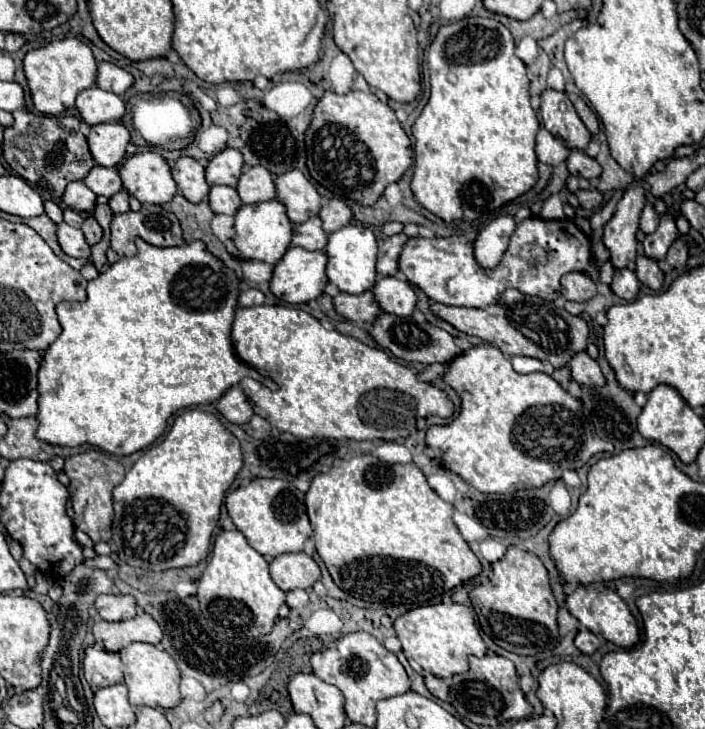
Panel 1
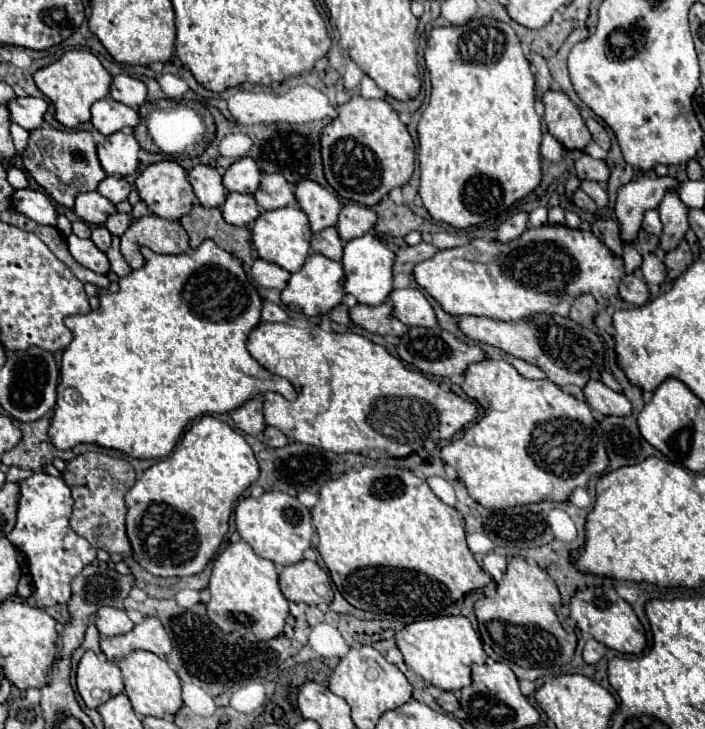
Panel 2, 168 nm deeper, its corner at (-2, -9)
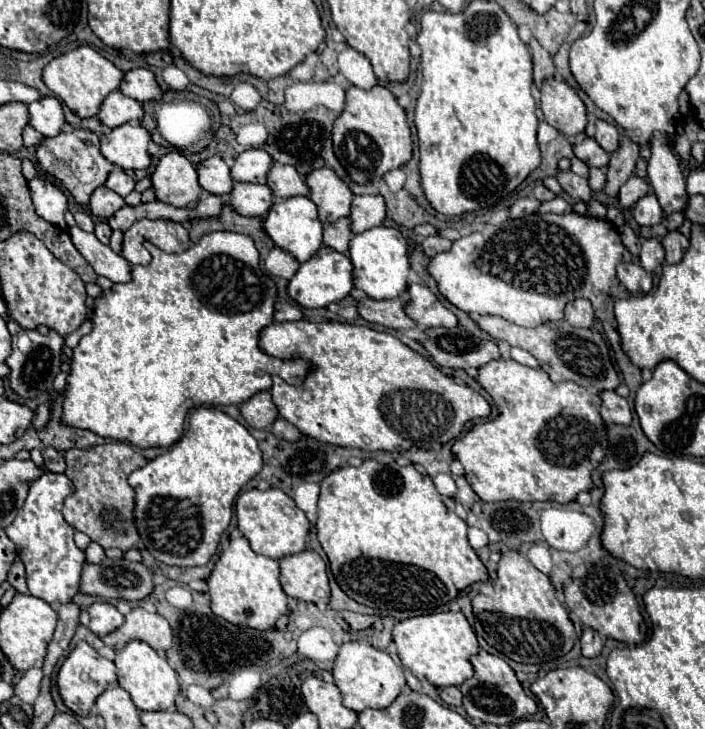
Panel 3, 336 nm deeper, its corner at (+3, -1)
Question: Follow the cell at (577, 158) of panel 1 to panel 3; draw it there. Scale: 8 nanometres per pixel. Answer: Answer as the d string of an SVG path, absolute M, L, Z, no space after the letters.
M581 139L579 143L573 145L573 153L575 157L579 157L581 161L585 161L589 167L599 167L599 169L605 169L607 163L609 163L609 155L607 151L603 151L595 139Z

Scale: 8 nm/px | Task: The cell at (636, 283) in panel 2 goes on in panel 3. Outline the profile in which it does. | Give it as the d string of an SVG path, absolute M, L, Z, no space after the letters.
M621 263L617 267L617 277L619 277L619 283L635 295L647 293L653 287L651 275L647 271L643 271L641 265L635 265L635 263Z

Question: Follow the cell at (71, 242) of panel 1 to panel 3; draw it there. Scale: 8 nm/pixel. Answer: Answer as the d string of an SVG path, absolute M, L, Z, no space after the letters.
M69 227L69 235L77 251L87 259L97 275L103 275L113 283L127 283L131 279L131 263L113 253L93 233L81 231L79 227Z

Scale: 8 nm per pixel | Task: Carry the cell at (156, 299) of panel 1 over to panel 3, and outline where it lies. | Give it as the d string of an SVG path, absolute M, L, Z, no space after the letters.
M213 231L213 233L203 235L199 239L199 243L195 243L193 247L189 247L183 253L165 253L151 243L143 243L143 245L153 255L151 263L131 267L133 279L129 283L115 283L111 289L103 289L101 295L95 299L95 307L91 313L93 329L91 329L91 333L81 337L79 345L73 349L73 355L71 355L71 371L67 375L67 387L63 391L63 413L61 413L63 425L87 429L87 431L93 431L101 437L127 441L127 443L141 447L141 449L169 447L181 437L187 411L197 407L197 405L241 405L243 401L247 401L255 393L269 389L273 385L273 381L271 381L273 375L279 375L289 385L301 385L303 383L303 379L309 371L307 361L303 361L303 359L281 361L281 359L275 359L275 357L263 353L257 345L261 329L265 325L273 323L273 303L277 301L277 289L275 289L275 283L271 283L271 277L265 271L261 271L259 251L255 249L251 237L241 235L241 233L231 233L231 231Z

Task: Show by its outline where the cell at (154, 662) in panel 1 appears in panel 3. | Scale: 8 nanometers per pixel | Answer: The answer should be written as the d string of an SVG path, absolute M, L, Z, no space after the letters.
M129 641L121 651L117 651L115 665L117 665L119 685L131 695L135 707L139 707L141 711L173 709L175 697L181 691L179 681L177 681L177 673L169 667L165 657L155 653L153 647L149 647L143 641Z

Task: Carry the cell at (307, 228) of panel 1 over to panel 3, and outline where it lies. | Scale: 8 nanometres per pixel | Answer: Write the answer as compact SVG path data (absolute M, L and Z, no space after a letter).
M337 219L335 223L323 227L323 245L335 249L337 253L347 253L347 243L351 235L353 233L351 233L349 219Z

